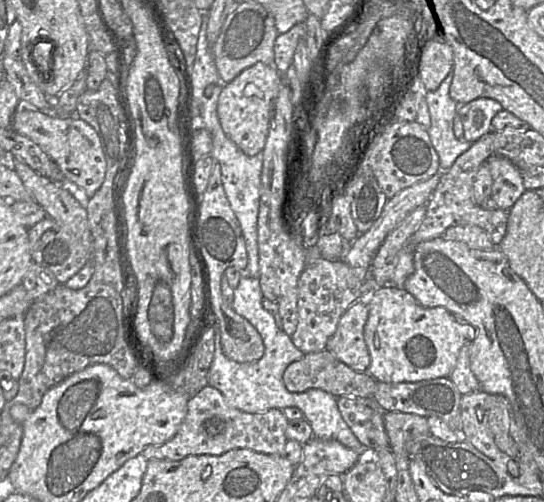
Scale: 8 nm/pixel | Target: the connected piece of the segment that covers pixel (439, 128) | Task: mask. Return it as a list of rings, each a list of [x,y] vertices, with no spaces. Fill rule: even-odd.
[[[453,69],[436,90],[425,93],[431,119],[431,126],[427,131],[438,154],[441,171],[450,169],[455,160],[473,144],[465,139],[457,139],[453,132],[457,103],[449,95],[452,78]]]

